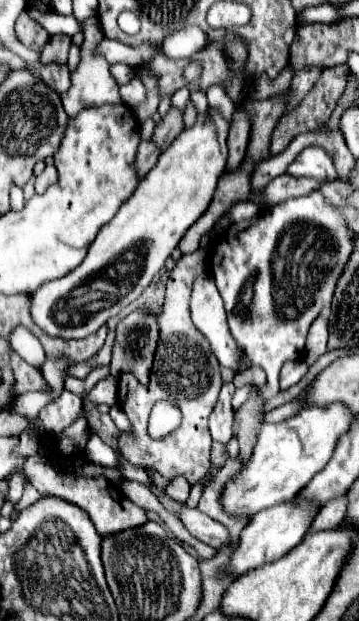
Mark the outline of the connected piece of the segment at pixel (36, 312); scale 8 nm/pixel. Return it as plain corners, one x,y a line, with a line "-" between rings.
210,109
206,115
200,115
190,129
184,129
174,143
160,153
158,163
140,179
134,193
122,203
118,213
110,223
106,223
90,245
84,261
66,273
64,277
42,283
30,295
30,315
32,321
50,337
62,339
84,339
98,331
108,319
118,315
124,307
140,297
140,293
150,285
152,277
164,267
164,261
178,247
184,233
194,225
194,221
208,209
210,199
216,189
218,177
226,169
226,135
230,125

